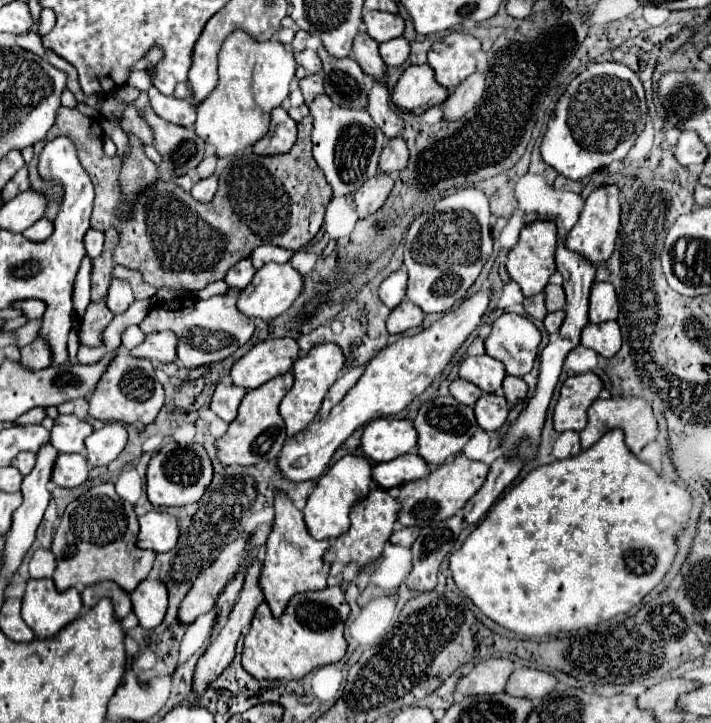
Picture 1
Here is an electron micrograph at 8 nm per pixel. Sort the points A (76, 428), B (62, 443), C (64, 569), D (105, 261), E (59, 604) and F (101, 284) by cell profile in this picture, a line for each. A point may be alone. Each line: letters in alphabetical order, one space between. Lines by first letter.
A B
C
D F
E

